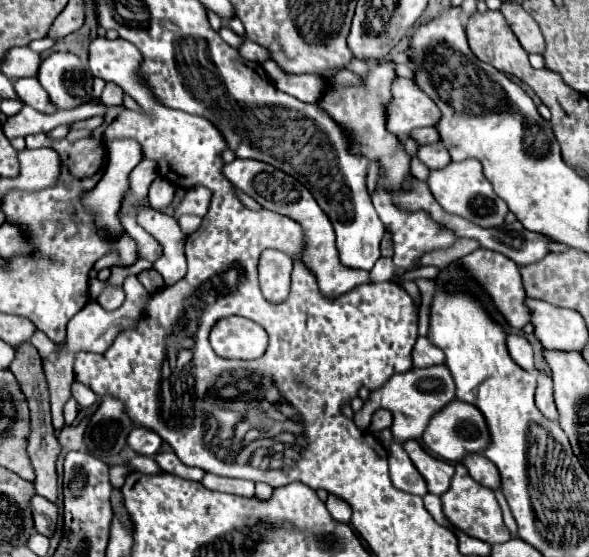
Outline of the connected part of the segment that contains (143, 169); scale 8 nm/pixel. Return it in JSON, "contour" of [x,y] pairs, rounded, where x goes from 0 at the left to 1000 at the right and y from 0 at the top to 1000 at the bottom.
{"contour":[[[239,287],[219,316],[222,341],[219,341],[219,352],[212,355],[209,377],[222,373],[229,363],[239,363],[243,355],[250,355],[250,341],[263,320],[267,320],[267,294],[260,294],[256,287]]]}

